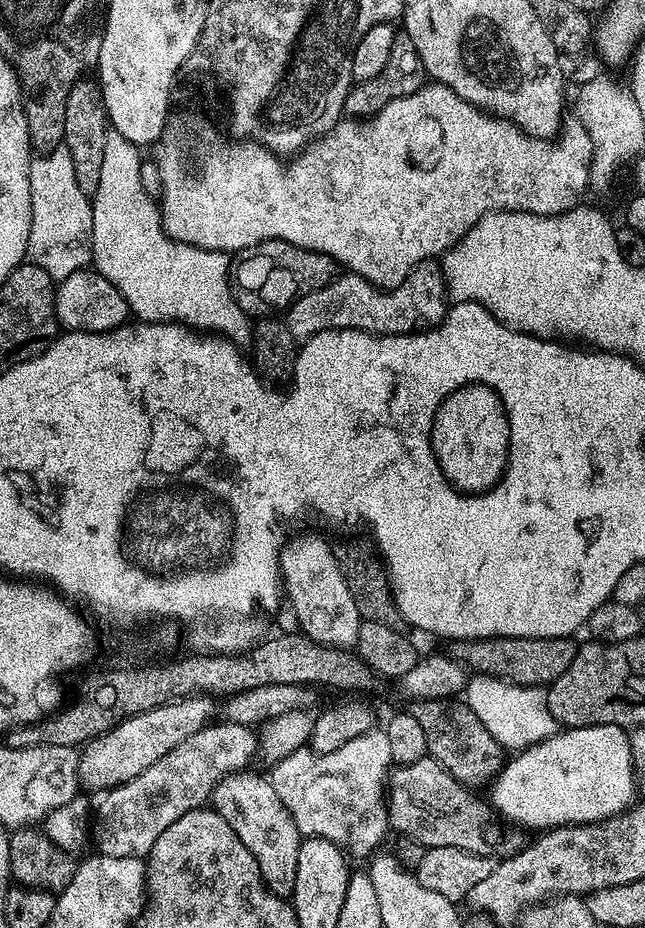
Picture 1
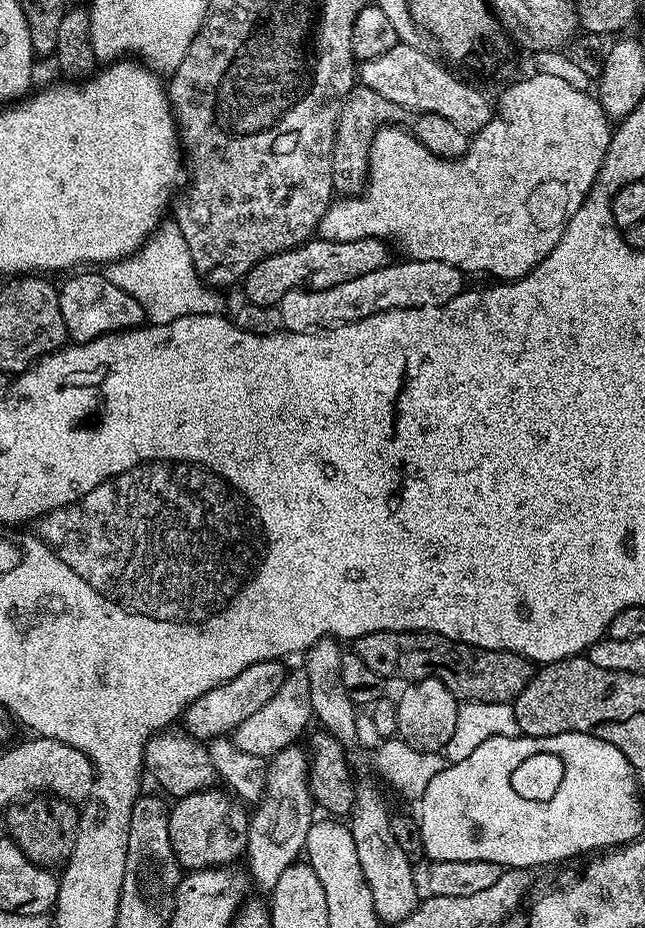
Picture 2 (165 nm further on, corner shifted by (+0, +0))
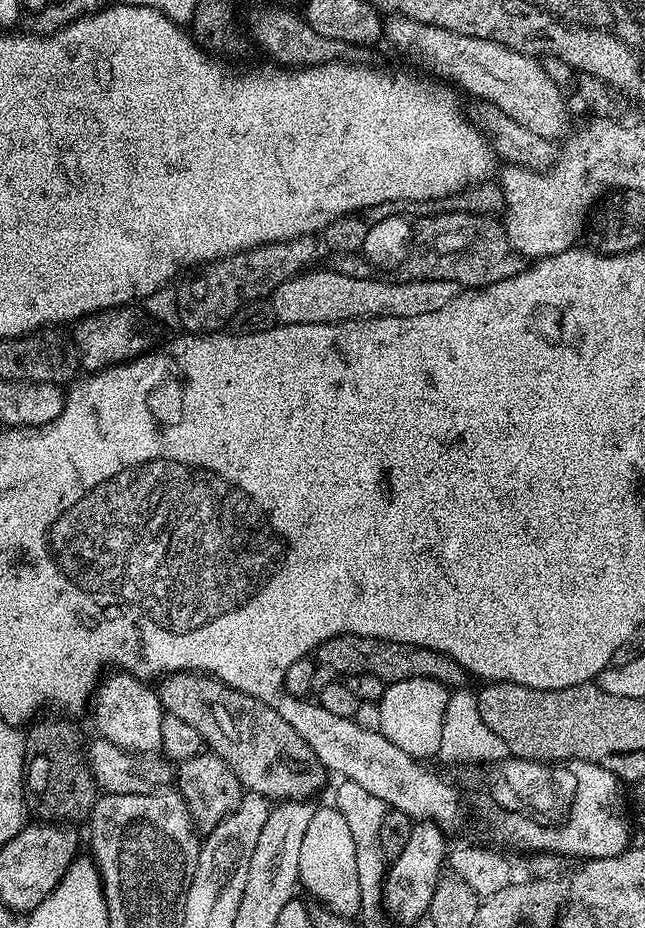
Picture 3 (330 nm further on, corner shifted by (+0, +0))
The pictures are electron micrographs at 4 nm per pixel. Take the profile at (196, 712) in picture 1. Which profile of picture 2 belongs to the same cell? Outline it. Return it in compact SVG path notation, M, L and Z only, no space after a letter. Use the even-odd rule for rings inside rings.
M283 659L254 662L254 666L246 666L242 674L234 674L234 678L230 678L225 684L214 686L214 690L206 690L206 694L198 697L184 711L182 724L188 727L185 728L187 735L201 742L207 742L216 739L217 736L232 734L240 723L250 714L257 713L281 689L282 682L289 673L284 664Z

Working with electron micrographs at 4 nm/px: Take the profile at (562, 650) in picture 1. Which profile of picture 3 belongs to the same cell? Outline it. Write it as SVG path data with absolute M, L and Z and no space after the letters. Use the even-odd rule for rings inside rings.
M338 634L334 638L326 638L326 642L317 646L314 659L317 665L330 666L340 678L374 674L387 685L402 682L403 679L426 678L444 684L449 690L463 689L466 684L464 668L458 666L458 662L451 660L445 652L435 652L417 644L366 638L358 634Z

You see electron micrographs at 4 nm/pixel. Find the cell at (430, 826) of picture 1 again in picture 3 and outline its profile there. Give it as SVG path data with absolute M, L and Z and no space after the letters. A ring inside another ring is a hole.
M174 672L165 675L159 681L160 706L167 715L174 718L182 718L194 730L198 730L201 741L209 749L215 751L217 756L223 758L226 766L234 770L234 778L244 789L257 792L260 796L267 796L269 801L305 800L311 801L315 792L324 784L326 769L322 762L310 750L307 742L290 726L290 722L282 720L282 714L278 714L276 708L272 708L266 702L254 698L250 694L242 694L236 688L224 684L215 676L202 672Z

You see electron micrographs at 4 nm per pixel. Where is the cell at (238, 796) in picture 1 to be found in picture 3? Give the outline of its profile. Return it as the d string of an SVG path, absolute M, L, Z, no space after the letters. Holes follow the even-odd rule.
M113 671L101 679L95 693L96 728L101 737L114 746L133 754L156 754L162 742L162 722L165 711L160 706L160 694L155 687L137 679L130 672Z

